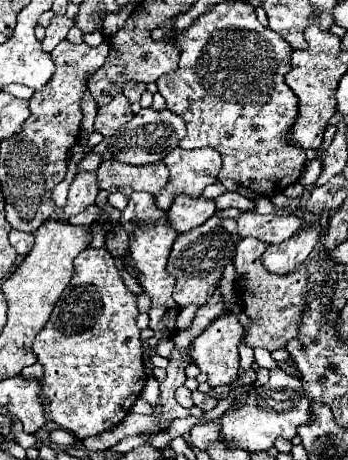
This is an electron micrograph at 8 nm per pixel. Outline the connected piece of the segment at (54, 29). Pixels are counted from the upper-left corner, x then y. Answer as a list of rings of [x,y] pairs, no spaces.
[[[53,16],[51,24],[47,26],[45,30],[45,38],[43,38],[43,50],[45,52],[51,52],[61,40],[65,40],[69,28],[73,26],[73,20],[67,18],[67,16]]]

